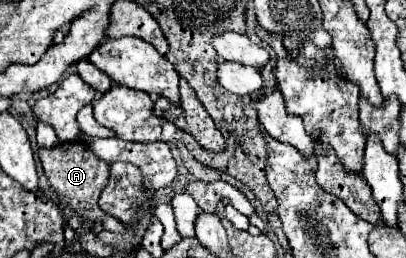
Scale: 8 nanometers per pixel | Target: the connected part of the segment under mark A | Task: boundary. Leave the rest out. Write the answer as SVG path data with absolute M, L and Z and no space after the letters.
M77 139L71 143L59 143L51 149L39 147L39 159L43 163L43 169L45 169L45 175L51 183L51 187L57 191L61 201L67 203L79 217L91 219L91 221L101 221L103 229L113 231L113 233L125 233L127 231L123 223L119 223L111 215L103 213L97 205L97 199L99 199L99 195L105 189L107 179L109 179L109 165L93 155L93 151L89 149L89 143L83 143Z

